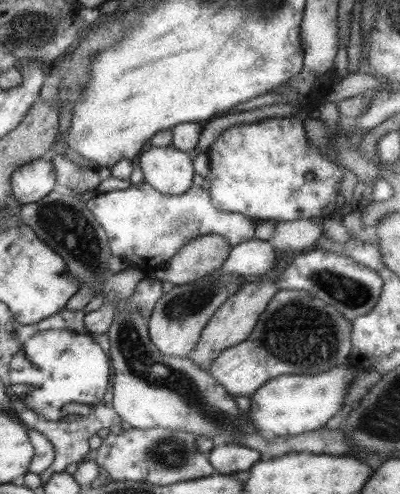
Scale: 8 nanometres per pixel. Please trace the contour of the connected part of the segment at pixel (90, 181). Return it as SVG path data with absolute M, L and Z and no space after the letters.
M57 150L51 161L55 167L57 185L67 186L77 194L83 195L86 191L97 190L102 181L96 168L80 167Z

